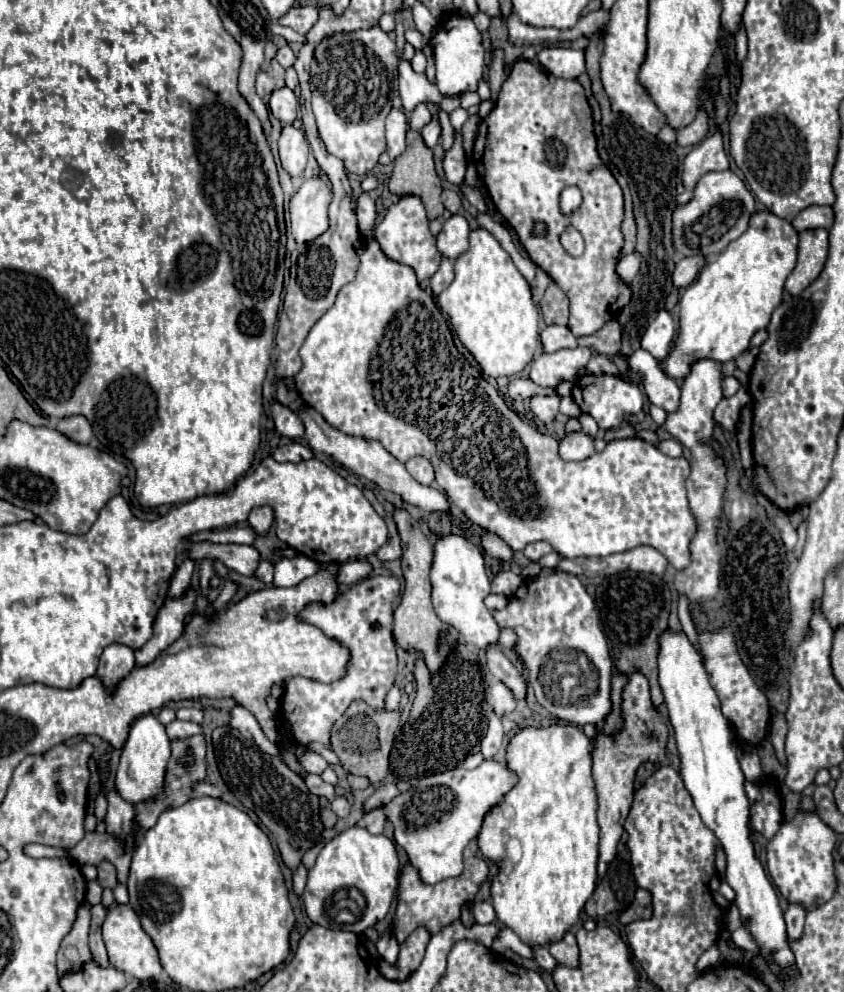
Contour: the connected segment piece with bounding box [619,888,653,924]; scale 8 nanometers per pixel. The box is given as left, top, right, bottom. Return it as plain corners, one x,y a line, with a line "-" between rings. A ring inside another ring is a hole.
639,888
633,904
619,916
619,922
621,924
631,924
635,920
647,920
647,918
651,918
651,914
653,914
651,894
649,894
649,890

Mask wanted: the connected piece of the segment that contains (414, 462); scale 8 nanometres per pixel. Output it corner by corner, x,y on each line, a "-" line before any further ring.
415,456
411,458
407,464
407,472
419,482
419,484
431,484
435,480
435,474
433,474
433,466
427,458
423,456

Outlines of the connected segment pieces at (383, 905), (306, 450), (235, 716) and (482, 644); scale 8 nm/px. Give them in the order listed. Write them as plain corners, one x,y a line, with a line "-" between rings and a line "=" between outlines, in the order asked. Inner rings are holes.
351,826
349,830
341,832
333,840
329,840
323,850
317,856
315,866
309,870
309,880
303,892
303,902
307,916
315,922
321,924
325,922
323,910
325,902
330,899
335,890
339,888
359,888
361,894
367,900
367,910
359,922
353,926
339,926
347,928
355,934
361,934
365,928
375,926
379,920
383,920
389,912
391,900
397,890
397,870
399,870
399,858
393,840
389,840
383,834
369,834
369,830
361,826
=
283,444
273,452
273,458
277,462
303,462
313,458
313,450
307,444
=
235,706
233,708
233,714
231,714
231,726
235,730
239,730
245,738
253,738
253,742
257,742
257,746
261,746
261,750
265,750
267,754
273,754
273,756
279,756
279,746
275,742
271,742
259,722
253,718
253,714
249,714
249,710
245,710
243,706
=
443,536
435,540
435,556
433,556
433,568
431,568
431,596
433,596
433,608
437,612
437,616
451,624
459,634
461,640
465,640
467,644
473,644
477,650
485,650
491,644
497,644
499,640
499,624
495,622
491,610
485,606
485,598
491,594
491,584
487,578
487,570
485,570
485,560
483,560
483,550
471,542
465,536

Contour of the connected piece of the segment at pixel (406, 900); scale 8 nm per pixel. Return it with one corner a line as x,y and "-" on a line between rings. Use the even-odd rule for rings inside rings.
472,840
463,852
463,872
455,878
441,880
437,884
425,884
421,882
421,876
417,874
417,868
407,862
399,874
399,900
397,900
397,910
393,916
393,936
397,938
399,944
403,944
413,930
419,926
427,928
429,934
437,934
437,930
453,924
455,920
461,918
461,906
465,902
473,902
475,894
479,892
479,886
485,882
489,874
489,866
485,858
479,856
477,840

